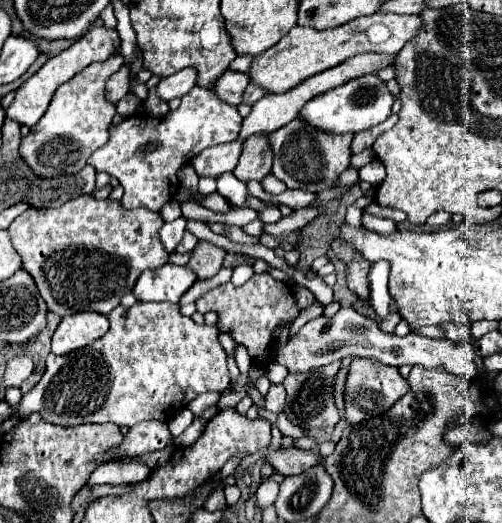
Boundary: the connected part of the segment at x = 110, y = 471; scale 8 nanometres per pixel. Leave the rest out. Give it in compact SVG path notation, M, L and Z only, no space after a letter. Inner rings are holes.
M111 461L99 466L90 476L89 486L110 484L133 484L137 481L143 481L147 475L151 473L151 469L141 463L141 461Z

